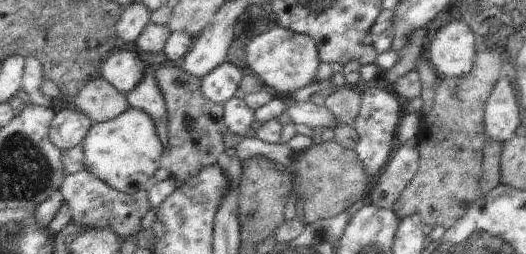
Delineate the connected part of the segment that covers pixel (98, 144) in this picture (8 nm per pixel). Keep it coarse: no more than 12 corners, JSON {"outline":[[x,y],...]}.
{"outline":[[131,106],[94,123],[84,168],[128,195],[165,152],[151,115]]}

